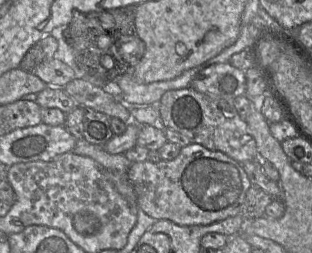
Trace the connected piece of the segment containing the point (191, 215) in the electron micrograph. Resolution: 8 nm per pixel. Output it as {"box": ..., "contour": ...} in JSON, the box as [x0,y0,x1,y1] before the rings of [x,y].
{"box":[127,143,252,226],"contour":[[[197,143],[182,147],[179,155],[173,160],[160,160],[157,163],[145,160],[132,163],[127,171],[127,177],[134,187],[138,209],[155,220],[166,219],[181,226],[210,225],[239,215],[243,209],[246,192],[252,186],[239,162],[221,151],[212,151]]]}

